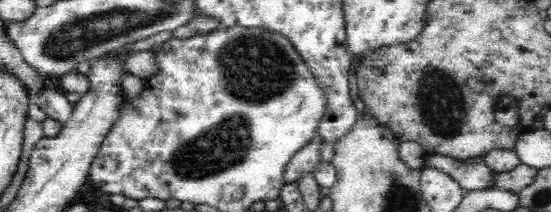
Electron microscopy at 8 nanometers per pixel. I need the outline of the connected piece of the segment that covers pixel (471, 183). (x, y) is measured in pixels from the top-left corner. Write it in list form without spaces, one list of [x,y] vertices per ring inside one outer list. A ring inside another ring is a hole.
[[[425,152],[423,166],[435,168],[453,177],[465,193],[469,190],[491,189],[494,172],[485,163],[476,163],[470,159],[457,159],[438,152]]]

